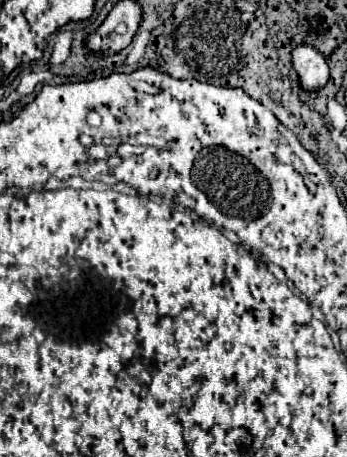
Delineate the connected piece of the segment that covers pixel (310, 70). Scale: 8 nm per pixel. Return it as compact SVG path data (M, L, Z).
M299 45L293 49L293 69L299 75L299 83L305 91L315 93L323 89L329 81L329 67L323 55L309 45Z

